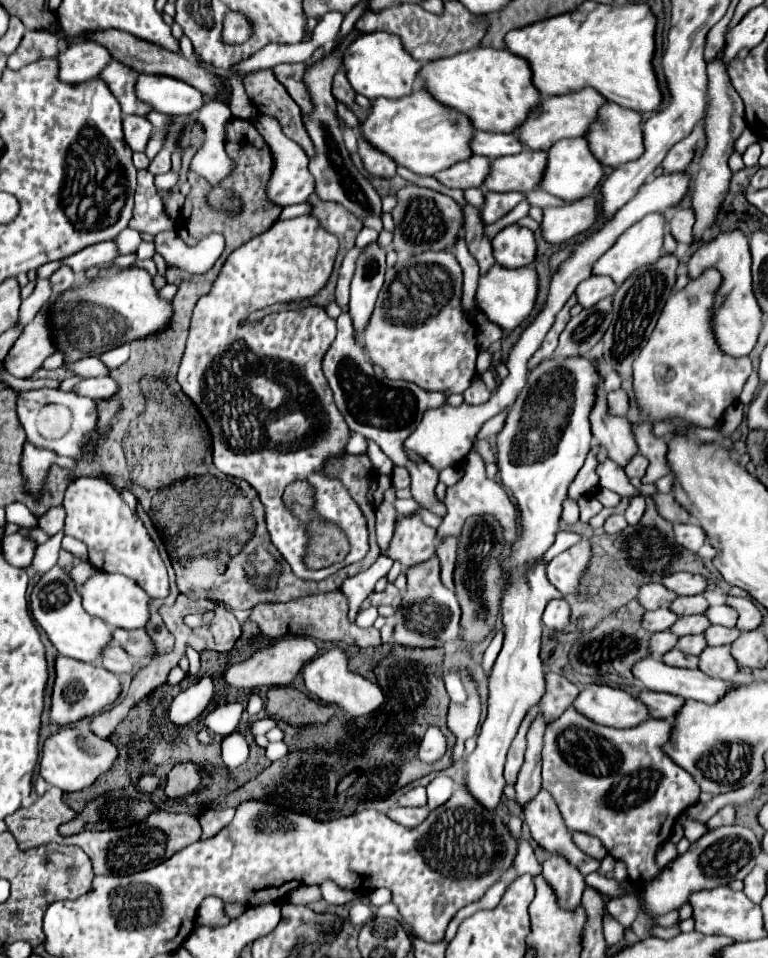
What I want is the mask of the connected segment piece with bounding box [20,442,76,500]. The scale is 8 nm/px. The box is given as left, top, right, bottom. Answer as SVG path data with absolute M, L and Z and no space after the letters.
M24 442L24 452L22 452L22 460L20 460L24 492L30 494L32 498L40 500L44 484L46 484L48 470L54 464L62 468L75 468L76 466L76 462L72 458L59 456L52 450L38 448L30 442Z

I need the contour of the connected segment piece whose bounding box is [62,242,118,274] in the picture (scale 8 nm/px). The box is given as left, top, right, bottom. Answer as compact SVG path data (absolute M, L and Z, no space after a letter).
M100 242L100 244L94 244L94 246L88 246L88 248L80 250L78 254L72 254L72 256L64 258L62 264L70 266L76 274L82 274L84 270L88 270L92 266L98 266L102 262L110 262L116 256L118 256L118 250L116 250L114 242Z

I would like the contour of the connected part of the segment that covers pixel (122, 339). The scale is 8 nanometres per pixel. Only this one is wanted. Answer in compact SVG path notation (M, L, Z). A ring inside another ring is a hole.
M108 268L96 280L82 282L56 298L52 326L58 350L66 354L64 362L76 362L84 356L100 356L116 346L158 334L170 326L172 314L172 302L158 296L158 288L146 270Z

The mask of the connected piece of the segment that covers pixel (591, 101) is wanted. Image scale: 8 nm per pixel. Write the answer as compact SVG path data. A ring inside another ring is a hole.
M584 88L580 92L572 92L566 96L550 96L536 110L532 110L528 120L518 130L518 136L522 138L522 142L526 142L526 146L530 146L530 150L548 152L550 146L556 144L558 140L578 138L578 136L586 134L590 130L590 126L596 122L598 110L604 104L606 104L606 98L594 88Z

